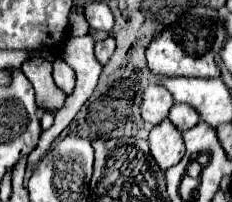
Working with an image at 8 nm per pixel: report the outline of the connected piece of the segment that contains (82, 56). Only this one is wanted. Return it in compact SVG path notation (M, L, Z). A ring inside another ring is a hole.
M68 36L66 38L66 44L64 44L64 48L62 48L62 52L60 52L60 58L66 62L66 64L70 64L72 66L72 70L76 72L76 86L74 86L74 92L66 98L66 102L64 102L64 106L56 112L56 122L54 122L54 126L50 128L50 130L46 130L46 132L42 132L42 136L40 136L40 142L38 142L38 146L36 146L36 152L32 152L32 156L28 158L28 164L30 166L34 166L48 150L50 150L50 144L60 136L60 132L74 120L74 116L78 114L78 110L80 110L80 106L90 98L90 94L94 92L94 88L96 88L96 82L98 82L98 78L100 78L100 72L102 72L102 64L98 62L98 58L94 56L94 38L92 36L82 36L82 38L74 38L74 36Z

